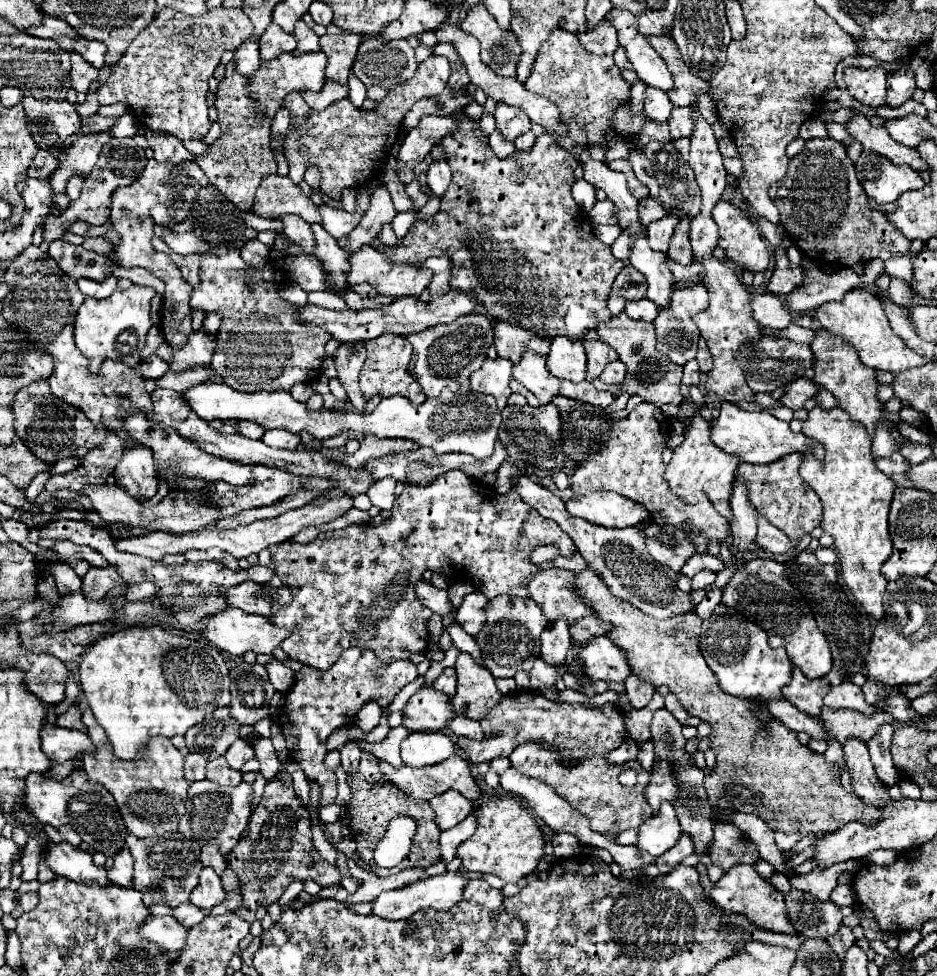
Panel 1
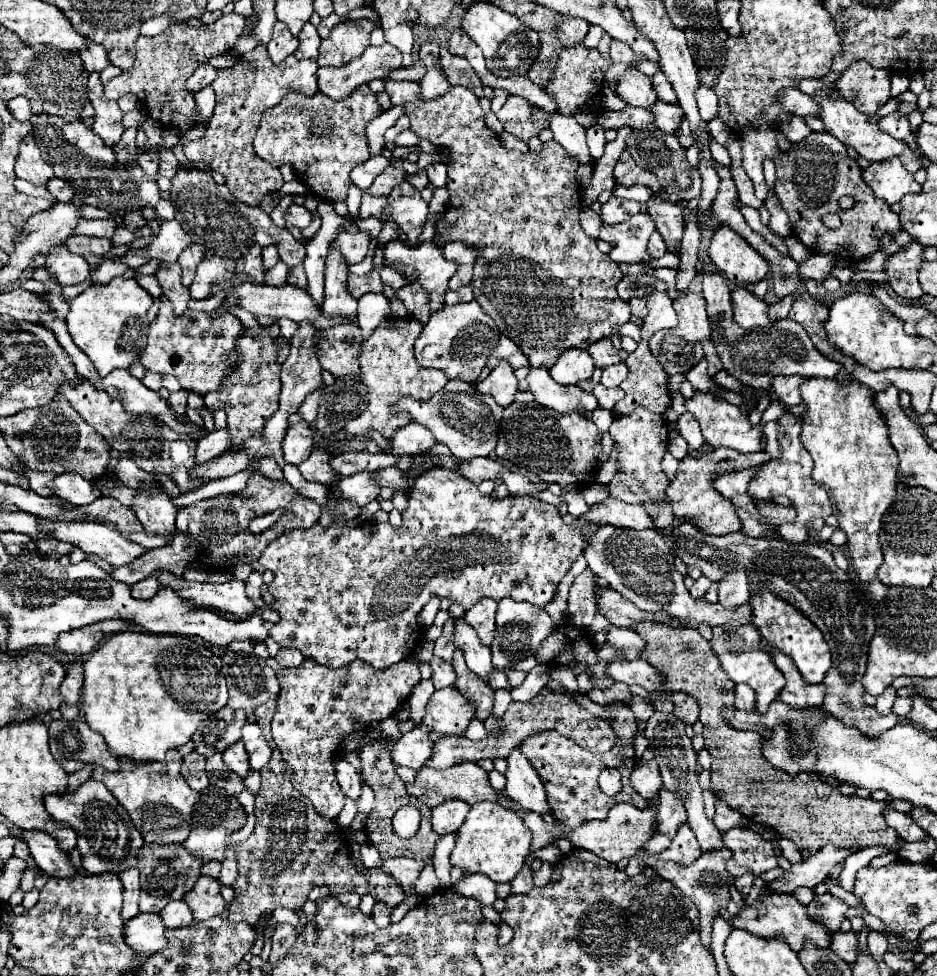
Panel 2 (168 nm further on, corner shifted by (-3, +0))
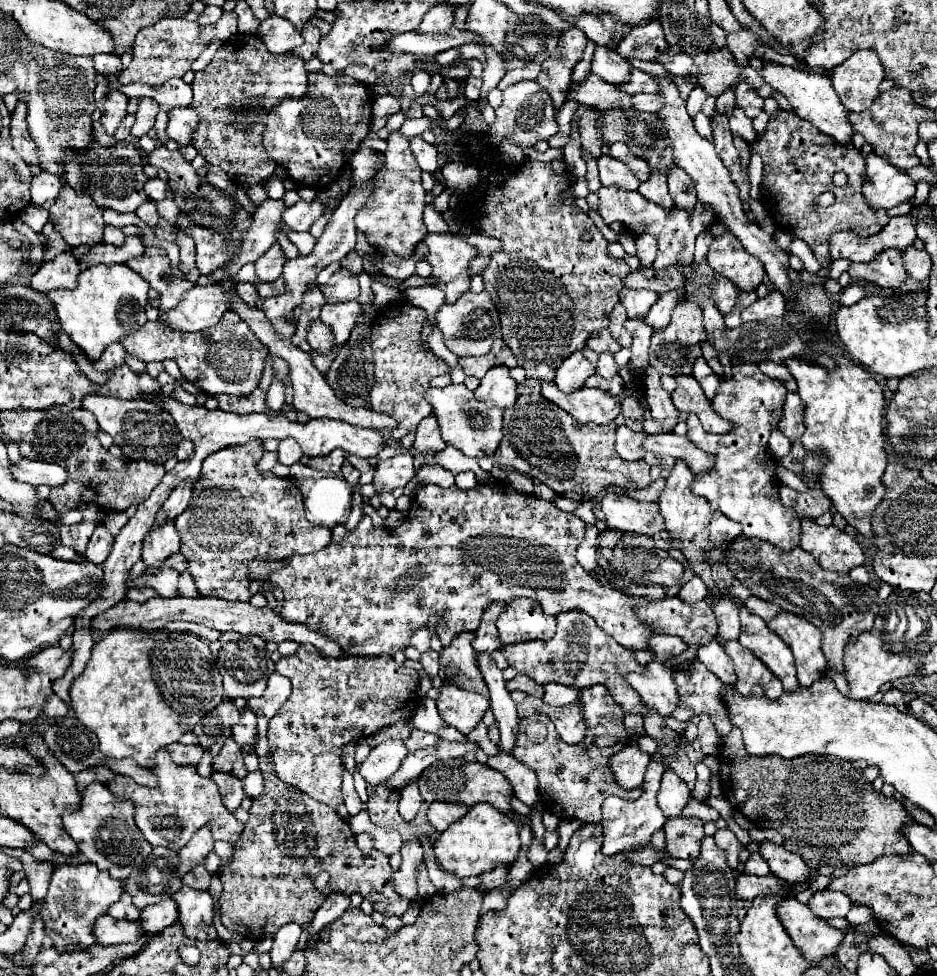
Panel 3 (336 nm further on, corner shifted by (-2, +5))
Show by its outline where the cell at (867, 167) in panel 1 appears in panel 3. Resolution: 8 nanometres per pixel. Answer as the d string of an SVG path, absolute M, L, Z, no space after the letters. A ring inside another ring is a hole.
M875 153L867 159L867 173L863 181L863 197L873 209L891 209L909 201L915 195L915 181L905 171L889 165Z

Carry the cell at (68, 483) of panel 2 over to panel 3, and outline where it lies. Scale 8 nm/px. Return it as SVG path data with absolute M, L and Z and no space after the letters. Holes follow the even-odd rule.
M21 457L17 463L11 463L11 473L17 481L29 483L33 487L37 487L37 485L57 487L57 485L63 485L67 479L67 473L65 473L65 469L61 469L61 465L33 461L33 459L25 459L25 457Z

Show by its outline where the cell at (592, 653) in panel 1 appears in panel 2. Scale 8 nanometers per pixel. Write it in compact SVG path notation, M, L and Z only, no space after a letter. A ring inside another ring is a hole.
M636 658L636 660L614 660L608 664L606 674L612 680L620 680L628 686L638 684L642 688L646 688L648 692L658 692L660 690L660 682L662 682L662 674L658 670L654 670L646 660Z

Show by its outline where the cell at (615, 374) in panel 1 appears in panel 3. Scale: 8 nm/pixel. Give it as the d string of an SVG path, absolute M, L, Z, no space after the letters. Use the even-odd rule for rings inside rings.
M601 353L599 355L599 361L597 361L597 373L603 377L603 379L611 379L613 375L617 375L617 363L613 359L613 353Z

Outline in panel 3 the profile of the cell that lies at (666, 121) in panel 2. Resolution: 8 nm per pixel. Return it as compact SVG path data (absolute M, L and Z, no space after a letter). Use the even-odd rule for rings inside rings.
M637 93L631 97L631 107L637 111L657 113L657 109L661 109L661 97L657 93Z

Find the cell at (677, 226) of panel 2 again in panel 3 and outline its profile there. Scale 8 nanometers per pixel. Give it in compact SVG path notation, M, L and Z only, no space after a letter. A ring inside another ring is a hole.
M651 169L651 175L647 181L643 181L637 189L647 201L653 201L657 205L661 205L663 209L673 209L673 199L667 191L667 175L661 173L661 171L655 171Z

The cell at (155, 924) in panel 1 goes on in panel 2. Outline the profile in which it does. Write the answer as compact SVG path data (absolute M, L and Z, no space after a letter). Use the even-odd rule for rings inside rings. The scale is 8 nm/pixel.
M138 914L126 922L126 942L130 948L140 950L140 954L150 956L168 946L164 936L166 926L160 914Z

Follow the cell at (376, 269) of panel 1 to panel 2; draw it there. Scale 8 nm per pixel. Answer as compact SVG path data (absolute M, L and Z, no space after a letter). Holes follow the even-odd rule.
M392 240L392 242L388 242L388 244L382 246L382 264L388 266L388 268L392 268L392 270L396 270L396 272L404 278L406 284L416 284L416 282L418 282L418 284L430 294L430 310L432 310L432 312L442 310L442 306L444 306L442 296L444 296L444 292L448 290L448 280L450 280L450 278L454 276L454 272L456 272L456 264L454 264L454 262L448 262L448 260L444 258L444 254L434 246L432 240L430 240L430 242L424 242L422 246L416 246L416 248L410 248L410 246L406 246L404 242ZM396 262L400 262L400 264L412 268L412 274L406 274L406 272L396 270L396 268L394 268Z

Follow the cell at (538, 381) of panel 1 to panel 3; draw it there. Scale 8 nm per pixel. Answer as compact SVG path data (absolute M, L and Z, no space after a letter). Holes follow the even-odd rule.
M543 383L543 397L567 411L571 417L575 417L581 425L595 423L595 425L607 425L613 423L615 417L621 411L621 399L609 397L609 393L601 389L579 389L573 395L565 395L557 389L555 383Z

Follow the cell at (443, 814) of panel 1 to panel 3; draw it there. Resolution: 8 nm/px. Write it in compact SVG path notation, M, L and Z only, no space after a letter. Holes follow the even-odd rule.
M429 803L427 817L429 817L431 825L443 833L451 823L459 821L467 811L469 811L469 807L465 807L461 803Z

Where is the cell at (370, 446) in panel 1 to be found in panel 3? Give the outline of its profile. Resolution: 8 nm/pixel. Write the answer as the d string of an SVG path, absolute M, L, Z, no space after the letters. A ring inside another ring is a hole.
M425 417L419 427L417 427L417 439L413 443L413 447L421 453L425 451L441 451L447 447L447 443L443 441L441 437L441 431L439 431L439 421L437 417Z

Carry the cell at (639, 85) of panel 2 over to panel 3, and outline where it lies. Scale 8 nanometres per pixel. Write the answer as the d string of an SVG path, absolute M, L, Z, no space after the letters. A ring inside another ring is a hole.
M599 45L595 47L591 67L595 75L599 75L603 81L611 85L619 85L621 81L627 81L631 73L631 65L627 63L625 57L617 55L615 51L607 47L599 47Z

